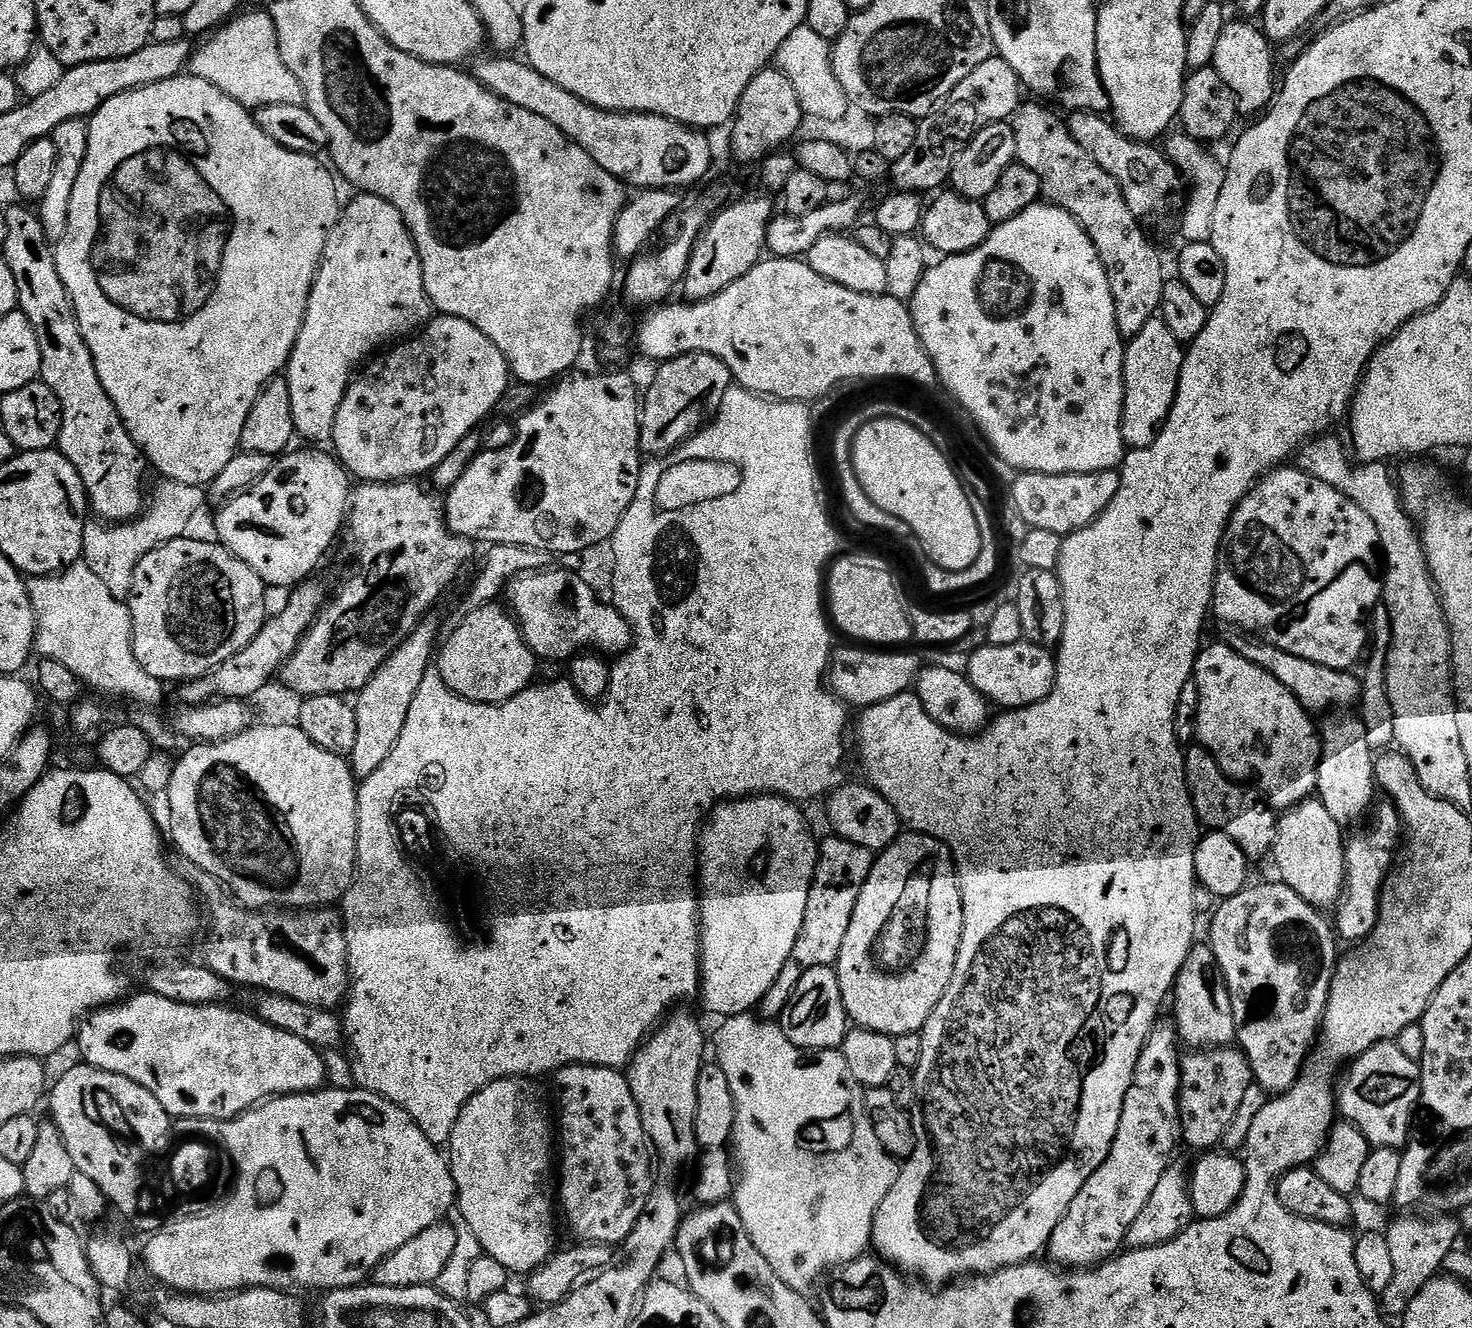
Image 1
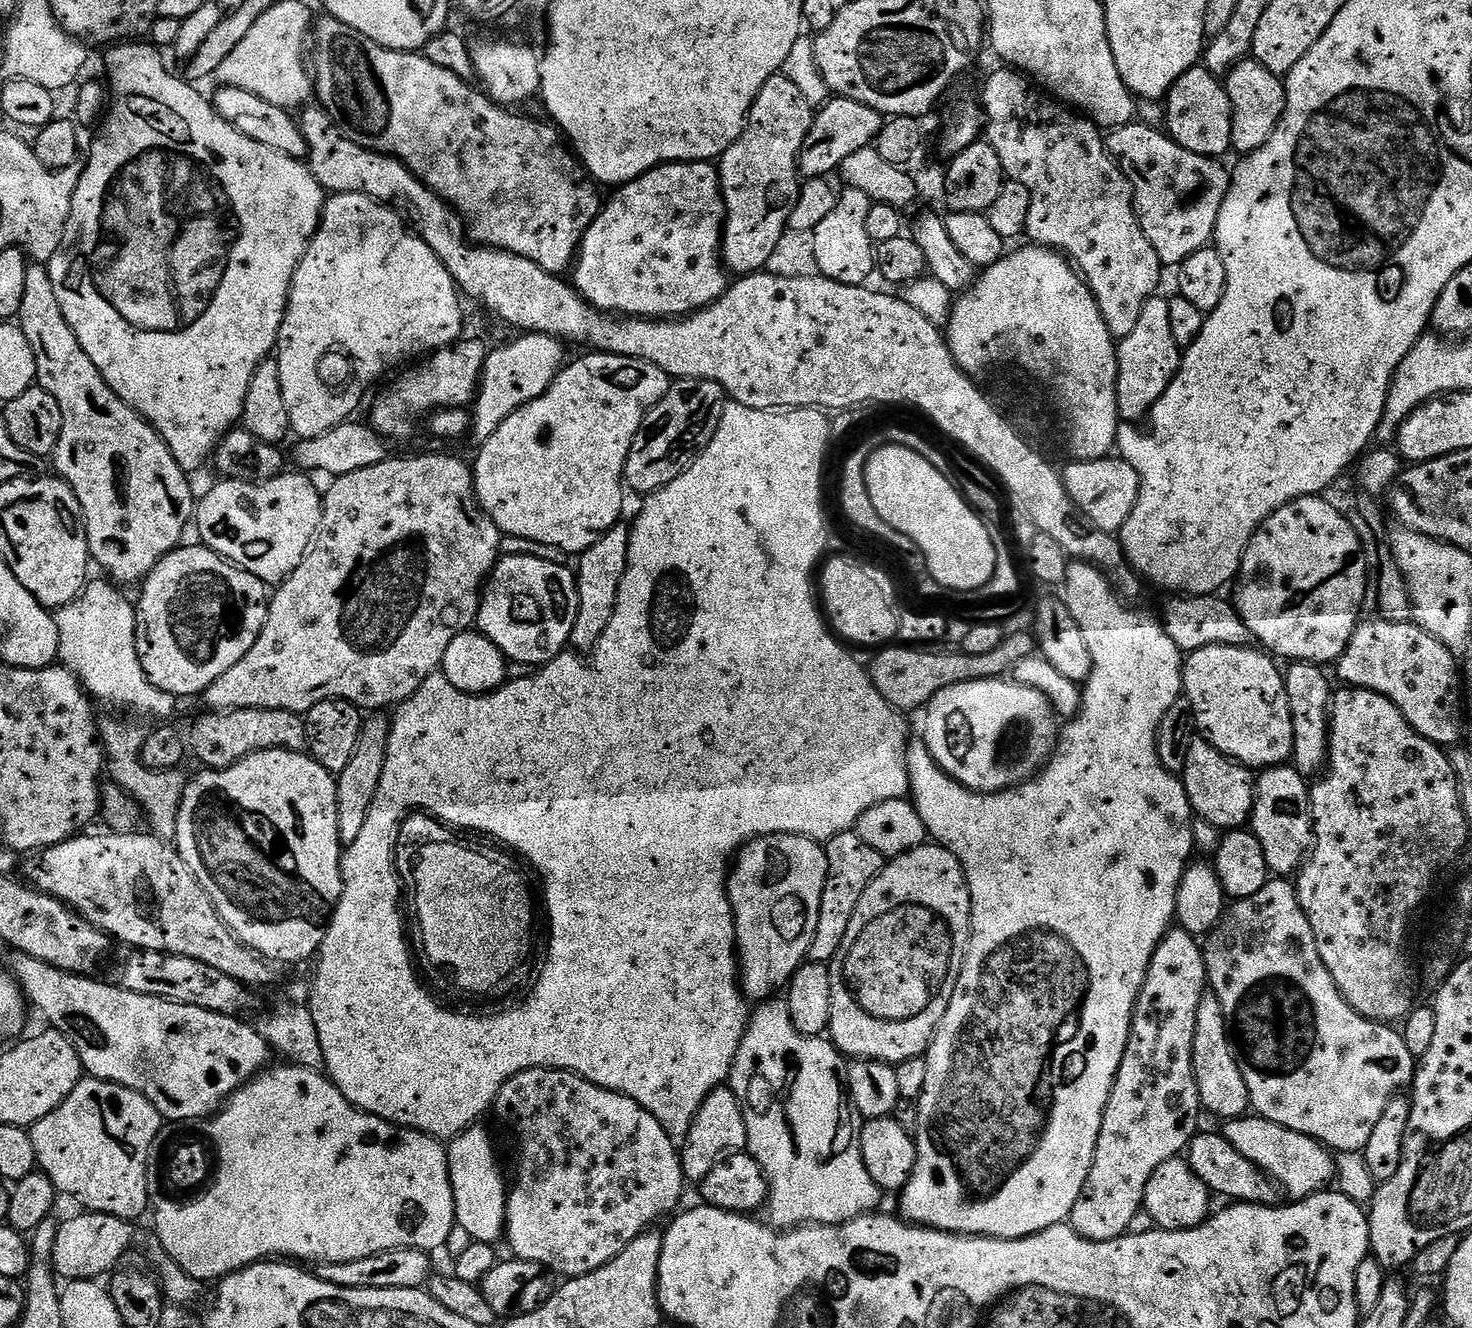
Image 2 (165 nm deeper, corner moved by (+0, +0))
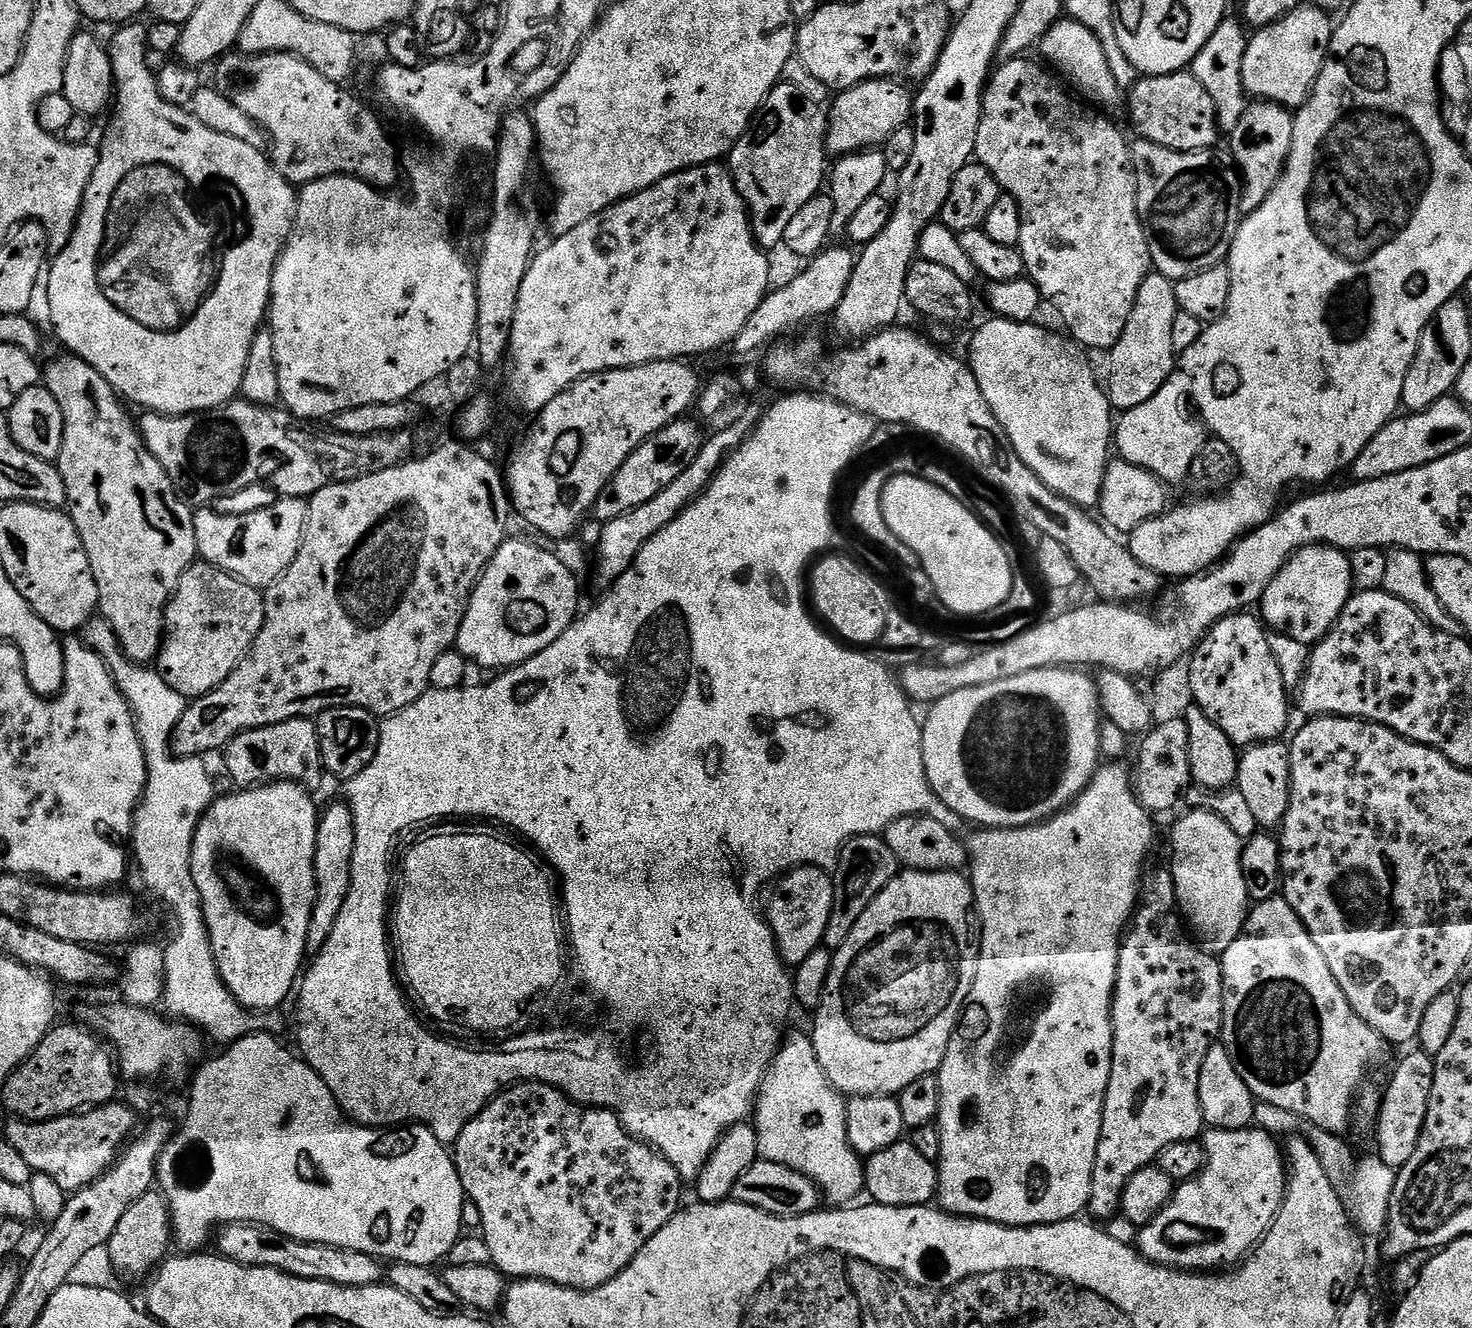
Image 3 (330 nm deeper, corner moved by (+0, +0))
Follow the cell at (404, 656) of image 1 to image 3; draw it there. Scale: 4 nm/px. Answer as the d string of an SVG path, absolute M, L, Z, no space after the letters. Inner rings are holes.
M347 803L332 804L320 812L320 825L314 846L314 878L316 879L316 901L310 918L308 931L308 952L315 954L330 938L330 930L334 930L334 922L338 922L338 914L342 914L342 906L346 902L346 894L352 881L352 859L354 858L354 814Z

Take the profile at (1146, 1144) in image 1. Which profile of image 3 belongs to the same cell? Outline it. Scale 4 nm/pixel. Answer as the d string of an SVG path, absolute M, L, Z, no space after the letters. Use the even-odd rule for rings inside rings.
M1149 871L1143 881L1138 907L1130 921L1130 927L1122 937L1116 989L1112 992L1112 1069L1110 1070L1108 1093L1104 1099L1102 1130L1094 1158L1094 1174L1090 1178L1090 1198L1086 1209L1087 1215L1093 1221L1107 1222L1120 1212L1120 1203L1122 1202L1122 1194L1126 1190L1126 1182L1130 1182L1130 1178L1134 1178L1134 1174L1138 1174L1138 1170L1155 1165L1160 1159L1162 1150L1166 1150L1166 1146L1170 1146L1174 1142L1196 1140L1201 1135L1202 1129L1205 1127L1200 1109L1200 1099L1198 1098L1198 1078L1202 1074L1202 1058L1206 1058L1206 1054L1212 1049L1212 1045L1221 1039L1223 1027L1224 991L1222 990L1222 970L1219 959L1201 947L1186 931L1178 911L1176 887L1171 871Z

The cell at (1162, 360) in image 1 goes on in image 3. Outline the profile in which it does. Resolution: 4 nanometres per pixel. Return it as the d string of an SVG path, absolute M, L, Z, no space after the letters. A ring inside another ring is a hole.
M1149 274L1138 290L1130 322L1122 330L1122 338L1107 353L1108 380L1106 391L1113 409L1129 412L1142 402L1150 402L1176 369L1178 354L1174 350L1174 318L1177 314L1176 286L1159 274Z

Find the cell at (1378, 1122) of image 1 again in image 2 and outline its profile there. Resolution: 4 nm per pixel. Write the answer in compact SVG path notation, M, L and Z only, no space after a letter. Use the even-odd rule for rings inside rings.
M1272 878L1266 886L1262 886L1262 890L1258 890L1258 894L1250 894L1250 898L1235 901L1220 917L1215 928L1208 933L1202 947L1208 971L1208 983L1211 991L1216 993L1218 1002L1222 1002L1222 1014L1226 1018L1228 1027L1228 1040L1232 1043L1232 1052L1236 1056L1238 1070L1242 1070L1242 1078L1246 1078L1251 1111L1278 1126L1286 1126L1295 1132L1313 1136L1333 1153L1363 1152L1366 1142L1370 1142L1370 1134L1374 1131L1374 1126L1378 1126L1378 1118L1382 1118L1382 1110L1386 1110L1390 1101L1401 1095L1411 1085L1416 1075L1418 1060L1410 1054L1410 1050L1406 1050L1403 1035L1397 1029L1396 1032L1392 1029L1395 1027L1358 1015L1344 1001L1334 978L1330 978L1330 970L1326 970L1318 954L1318 942L1314 942L1314 930L1310 930L1310 922L1300 908L1295 883L1284 878Z

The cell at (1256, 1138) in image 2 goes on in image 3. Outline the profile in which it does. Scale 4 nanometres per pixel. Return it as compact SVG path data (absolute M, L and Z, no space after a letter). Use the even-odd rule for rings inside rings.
M1249 1126L1242 1130L1218 1130L1208 1128L1203 1133L1202 1143L1204 1146L1204 1167L1192 1177L1175 1185L1172 1198L1165 1208L1160 1209L1160 1213L1143 1225L1138 1232L1138 1251L1147 1260L1152 1260L1156 1264L1164 1264L1167 1268L1178 1268L1185 1272L1211 1272L1213 1270L1228 1270L1240 1263L1268 1232L1273 1220L1280 1213L1280 1207L1284 1204L1284 1193L1288 1191L1288 1169L1286 1167L1286 1156L1282 1151L1282 1144L1273 1133L1262 1130L1255 1126Z

